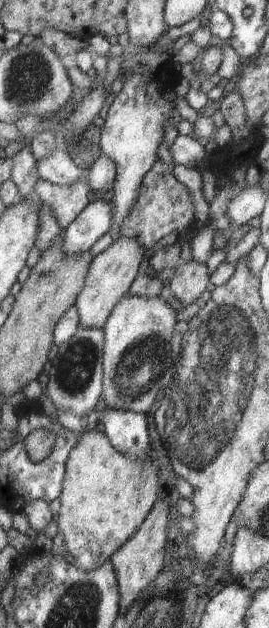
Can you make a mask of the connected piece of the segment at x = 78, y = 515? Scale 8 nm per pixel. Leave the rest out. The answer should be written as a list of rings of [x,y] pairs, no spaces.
[[[84,430],[81,435],[65,465],[57,521],[64,547],[73,555],[75,567],[87,572],[101,567],[135,535],[155,505],[160,488],[157,467],[149,455],[144,459],[129,459],[111,445],[104,432]]]

